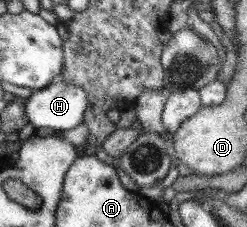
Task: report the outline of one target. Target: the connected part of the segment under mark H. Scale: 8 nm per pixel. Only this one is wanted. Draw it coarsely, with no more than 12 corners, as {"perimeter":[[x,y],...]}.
{"perimeter":[[56,80],[31,92],[24,115],[55,132],[81,123],[87,95]]}

